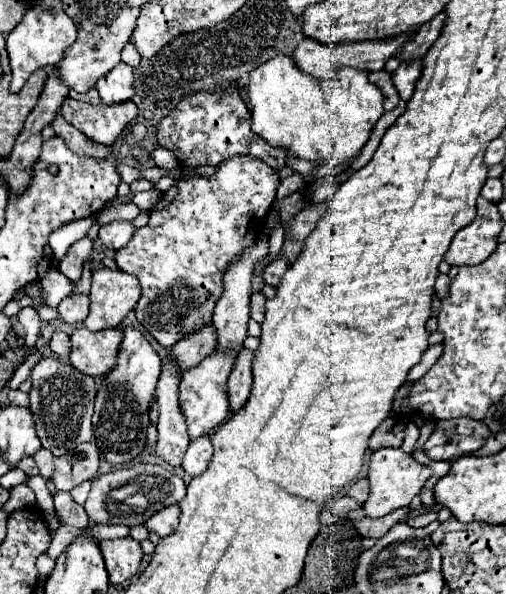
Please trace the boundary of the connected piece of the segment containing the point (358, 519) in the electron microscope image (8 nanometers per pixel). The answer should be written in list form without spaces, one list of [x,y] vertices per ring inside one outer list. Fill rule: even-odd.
[[[401,508],[383,518],[367,518],[363,514],[363,510],[353,510],[353,512],[349,512],[349,520],[355,524],[361,538],[383,538],[391,526],[395,526],[397,522],[407,518],[407,512],[409,512],[407,508]]]

